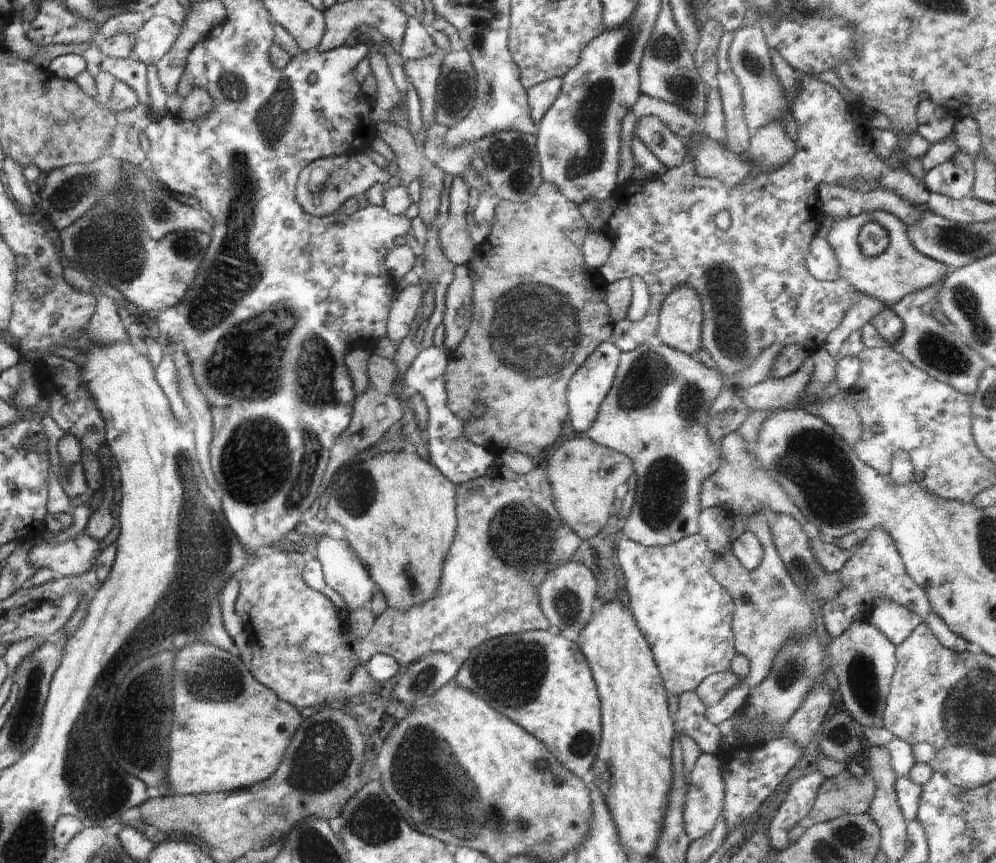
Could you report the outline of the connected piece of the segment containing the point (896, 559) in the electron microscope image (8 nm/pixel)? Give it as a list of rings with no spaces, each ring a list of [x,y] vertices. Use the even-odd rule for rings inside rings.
[[[874,526],[870,531],[866,540],[858,547],[858,550],[848,558],[844,567],[838,572],[840,581],[842,582],[842,590],[838,592],[838,596],[830,602],[826,602],[820,610],[820,619],[824,621],[824,626],[826,632],[832,639],[841,636],[853,623],[869,621],[873,610],[875,609],[878,600],[888,600],[888,602],[894,602],[900,606],[911,607],[913,612],[916,612],[920,618],[922,618],[921,623],[926,624],[928,629],[934,634],[934,637],[938,640],[939,644],[942,644],[944,648],[948,648],[953,652],[962,653],[971,648],[966,640],[963,640],[960,636],[957,636],[946,626],[946,622],[940,620],[938,614],[932,612],[930,604],[928,604],[928,599],[921,587],[918,587],[912,578],[906,573],[903,564],[903,558],[900,557],[897,547],[895,546],[892,536],[888,534],[882,526]]]

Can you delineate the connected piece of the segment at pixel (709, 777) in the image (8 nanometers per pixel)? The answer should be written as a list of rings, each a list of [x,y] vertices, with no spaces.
[[[701,754],[694,770],[687,782],[688,792],[682,811],[682,822],[684,822],[684,832],[691,841],[706,836],[718,821],[718,816],[723,813],[723,799],[725,796],[725,783],[723,782],[722,766],[719,760],[710,754]]]

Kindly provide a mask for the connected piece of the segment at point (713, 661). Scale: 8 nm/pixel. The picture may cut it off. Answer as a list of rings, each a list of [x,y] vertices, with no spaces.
[[[699,533],[662,547],[646,547],[624,537],[616,546],[616,557],[621,583],[628,590],[630,610],[650,646],[666,693],[680,696],[684,692],[695,692],[708,676],[731,671],[732,658],[737,654],[732,633],[734,602],[710,574],[717,555],[707,548]]]

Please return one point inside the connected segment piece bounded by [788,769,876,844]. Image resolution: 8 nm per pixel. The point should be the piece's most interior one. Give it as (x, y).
(844, 794)

